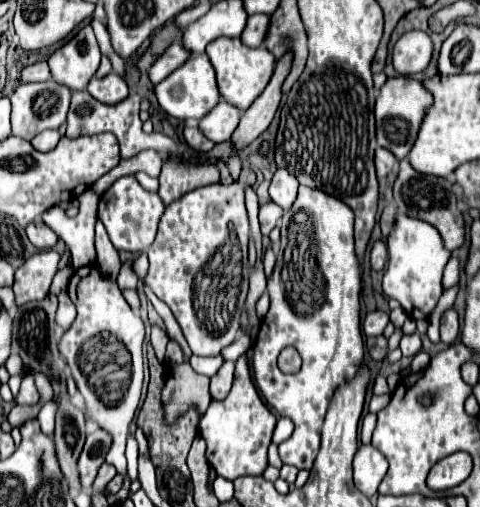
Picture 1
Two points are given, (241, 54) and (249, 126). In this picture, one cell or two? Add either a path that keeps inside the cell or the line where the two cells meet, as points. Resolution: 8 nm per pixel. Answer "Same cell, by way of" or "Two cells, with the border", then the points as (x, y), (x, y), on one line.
Two cells, with the border (242, 113), (246, 112), (246, 109), (249, 109), (250, 105), (254, 104), (254, 101), (258, 100), (258, 97), (262, 95), (265, 89)

